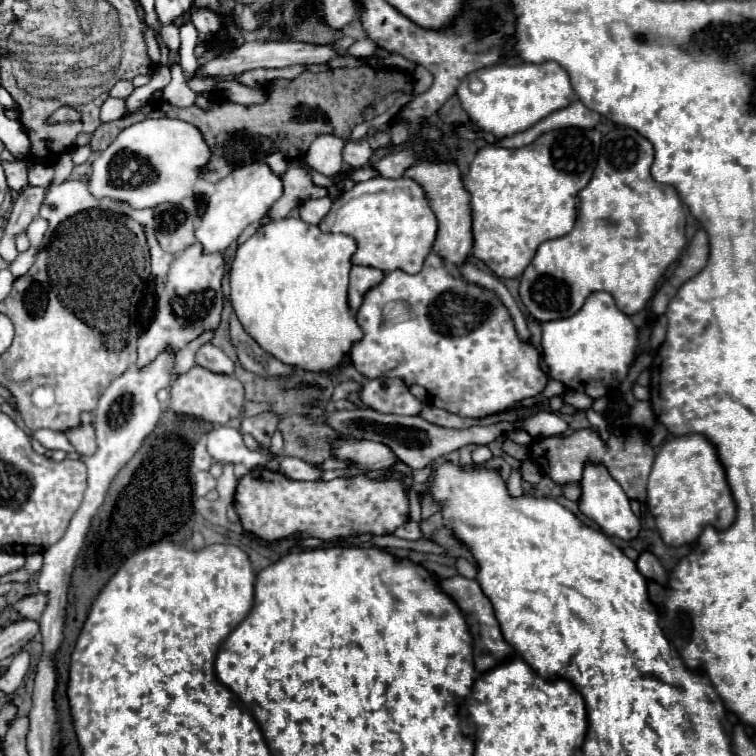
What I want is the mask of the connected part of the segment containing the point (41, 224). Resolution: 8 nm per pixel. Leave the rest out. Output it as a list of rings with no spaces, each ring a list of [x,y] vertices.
[[[34,218],[34,222],[30,222],[30,226],[26,228],[26,234],[28,234],[30,242],[32,242],[32,250],[38,250],[46,228],[48,228],[48,222],[44,218]]]

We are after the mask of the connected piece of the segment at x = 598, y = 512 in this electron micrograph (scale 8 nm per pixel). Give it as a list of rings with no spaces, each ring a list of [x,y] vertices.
[[[586,466],[580,488],[582,488],[582,498],[578,502],[580,510],[584,512],[584,516],[588,516],[592,522],[596,522],[608,536],[616,536],[622,540],[632,540],[638,536],[640,520],[630,510],[630,500],[624,494],[622,486],[608,474],[608,470],[604,466]]]

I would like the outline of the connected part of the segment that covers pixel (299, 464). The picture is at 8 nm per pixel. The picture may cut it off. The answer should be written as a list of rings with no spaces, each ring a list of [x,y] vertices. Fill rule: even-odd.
[[[282,458],[280,472],[290,480],[318,480],[322,474],[316,464],[308,464],[298,458]]]

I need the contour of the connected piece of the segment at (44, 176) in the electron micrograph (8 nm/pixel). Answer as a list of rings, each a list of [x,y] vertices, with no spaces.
[[[34,164],[28,170],[28,180],[32,186],[48,186],[54,178],[54,168],[48,164]]]

